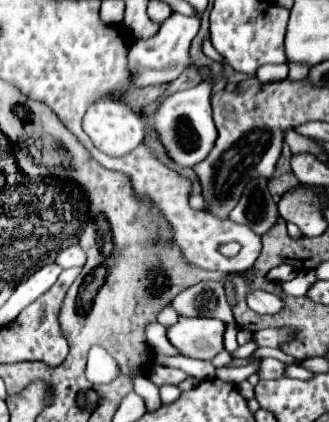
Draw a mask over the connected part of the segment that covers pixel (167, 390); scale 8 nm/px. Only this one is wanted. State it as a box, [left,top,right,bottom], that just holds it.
[161,385,181,405]

